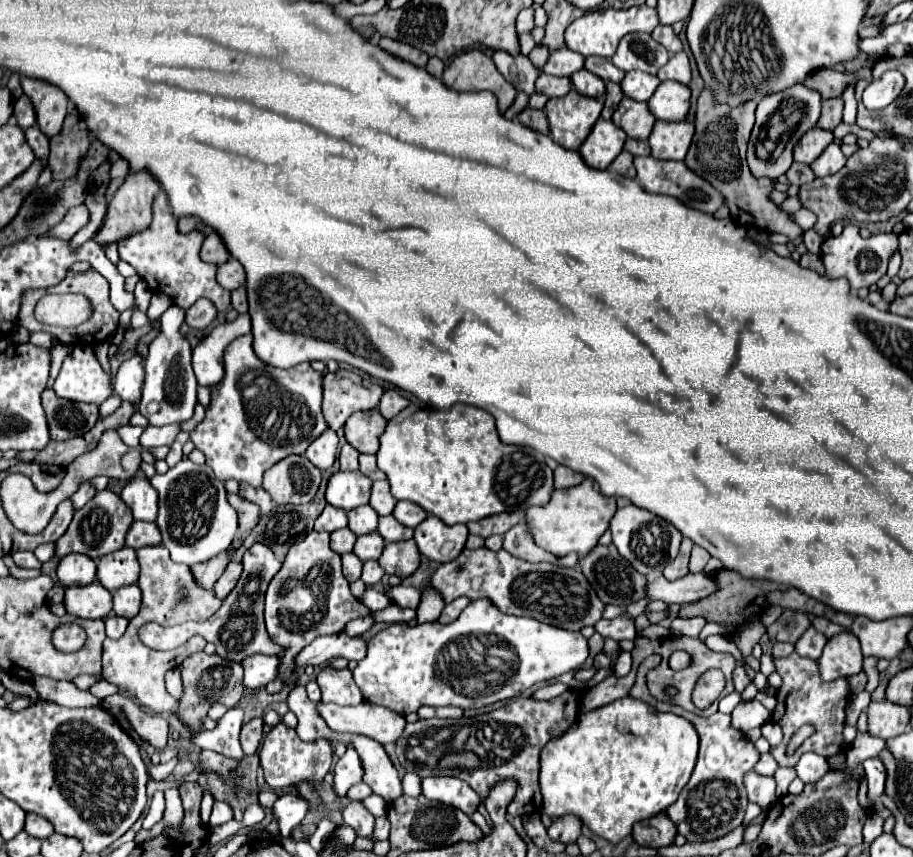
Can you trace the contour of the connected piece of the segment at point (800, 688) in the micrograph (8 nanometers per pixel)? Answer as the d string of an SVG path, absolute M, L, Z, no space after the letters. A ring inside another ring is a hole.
M793 653L785 659L775 659L775 667L777 667L777 673L783 677L783 685L777 691L777 709L773 713L773 721L783 727L785 737L779 747L771 749L771 755L777 759L777 763L781 767L791 767L791 765L797 765L797 757L807 751L813 751L823 757L831 757L831 755L839 753L841 745L837 741L843 741L841 731L845 725L845 709L847 709L847 701L849 701L847 681L843 677L839 677L831 683L823 681L819 675L819 669L817 669L817 661L801 657L797 653ZM803 725L813 725L815 733L809 739L805 739L803 745L789 757L785 751L789 745L789 737L793 737L793 729L799 729Z

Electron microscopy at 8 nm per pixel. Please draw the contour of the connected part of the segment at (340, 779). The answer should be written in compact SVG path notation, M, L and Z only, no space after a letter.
M347 747L347 753L335 765L335 791L345 797L347 791L363 781L363 765L355 747Z

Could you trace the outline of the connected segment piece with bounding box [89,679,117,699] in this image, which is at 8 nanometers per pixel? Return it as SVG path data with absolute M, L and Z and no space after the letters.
M103 679L103 681L95 683L95 685L93 685L89 691L91 691L95 697L103 699L103 697L107 697L107 695L113 695L113 693L117 691L117 687L115 687L115 685L111 685L111 683L107 683L107 681Z

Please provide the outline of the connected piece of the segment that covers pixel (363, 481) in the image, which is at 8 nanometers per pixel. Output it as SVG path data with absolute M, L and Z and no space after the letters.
M337 471L327 483L327 501L339 509L351 511L359 505L369 503L371 479L361 471Z

